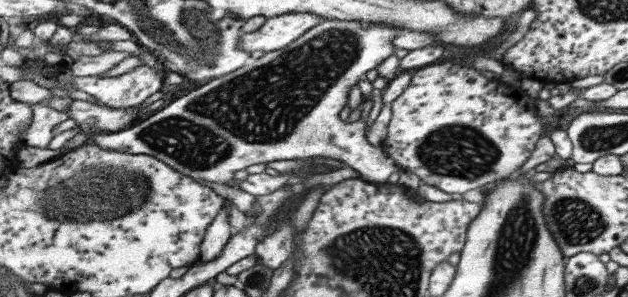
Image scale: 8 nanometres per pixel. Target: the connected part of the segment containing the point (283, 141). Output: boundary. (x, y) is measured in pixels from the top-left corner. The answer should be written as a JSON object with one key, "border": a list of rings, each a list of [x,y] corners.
{"border":[[[322,20],[285,47],[264,53],[259,58],[249,59],[243,67],[226,76],[211,79],[205,85],[161,107],[146,119],[137,121],[133,126],[116,132],[90,133],[81,146],[95,144],[99,148],[113,151],[145,154],[191,179],[219,185],[235,186],[235,171],[243,171],[248,165],[317,156],[343,162],[346,167],[351,167],[358,173],[359,179],[383,183],[390,173],[399,171],[399,167],[382,150],[381,145],[373,147],[367,142],[367,117],[344,122],[338,115],[347,105],[347,94],[357,86],[359,77],[375,69],[385,57],[393,55],[395,48],[391,41],[402,32],[401,28],[383,22]]]}

